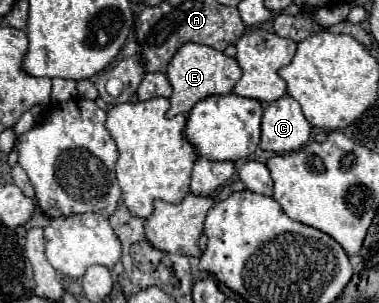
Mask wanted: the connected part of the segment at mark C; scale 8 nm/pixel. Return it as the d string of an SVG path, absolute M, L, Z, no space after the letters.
M285 94L267 104L261 122L259 146L275 154L293 152L311 140L311 132L313 126L303 116L299 102Z

